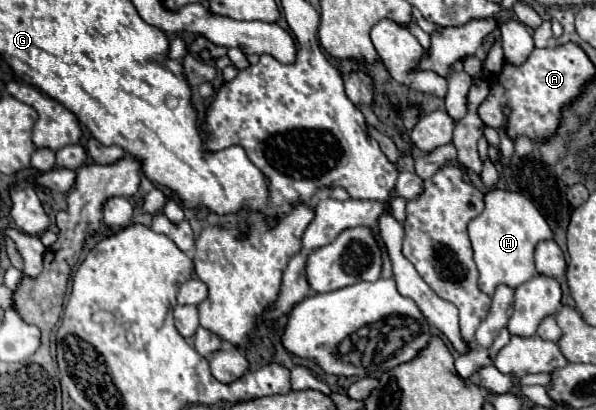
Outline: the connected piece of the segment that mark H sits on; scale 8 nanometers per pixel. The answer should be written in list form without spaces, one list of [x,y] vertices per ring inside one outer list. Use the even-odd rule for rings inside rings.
[[[493,189],[485,195],[483,213],[469,223],[469,239],[473,245],[473,261],[479,271],[479,289],[493,297],[497,285],[517,289],[521,283],[537,275],[533,263],[535,245],[539,241],[553,239],[553,233],[543,215],[527,197],[511,191]]]

